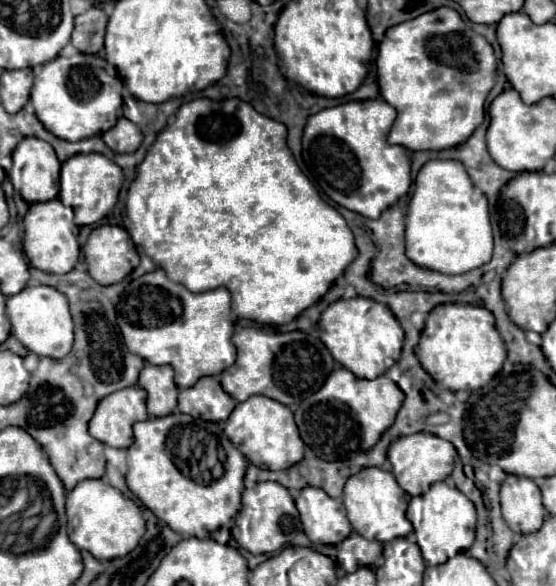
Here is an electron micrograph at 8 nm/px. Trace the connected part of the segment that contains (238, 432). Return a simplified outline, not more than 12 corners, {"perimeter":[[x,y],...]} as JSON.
{"perimeter":[[273,398],[237,404],[225,434],[259,468],[303,460],[293,412]]}

